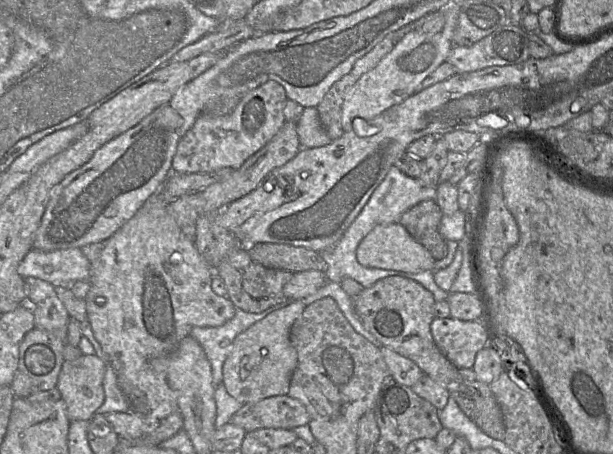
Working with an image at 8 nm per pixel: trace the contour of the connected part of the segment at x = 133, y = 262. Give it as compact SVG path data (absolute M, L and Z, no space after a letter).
M156 193L151 196L135 213L135 215L124 223L112 236L106 241L105 247L96 261L90 264L90 290L85 298L87 319L91 324L95 339L101 345L103 352L109 357L109 364L112 366L119 388L121 389L129 412L135 413L140 417L149 419L157 419L160 422L171 414L179 411L176 393L169 387L167 381L157 376L150 369L149 362L156 357L166 355L173 351L180 341L190 335L193 327L219 327L230 320L234 314L236 307L227 296L220 296L214 293L211 288L211 280L215 274L212 268L207 264L204 258L198 252L194 240L187 237L177 224L175 218L167 209L167 202L162 195Z

